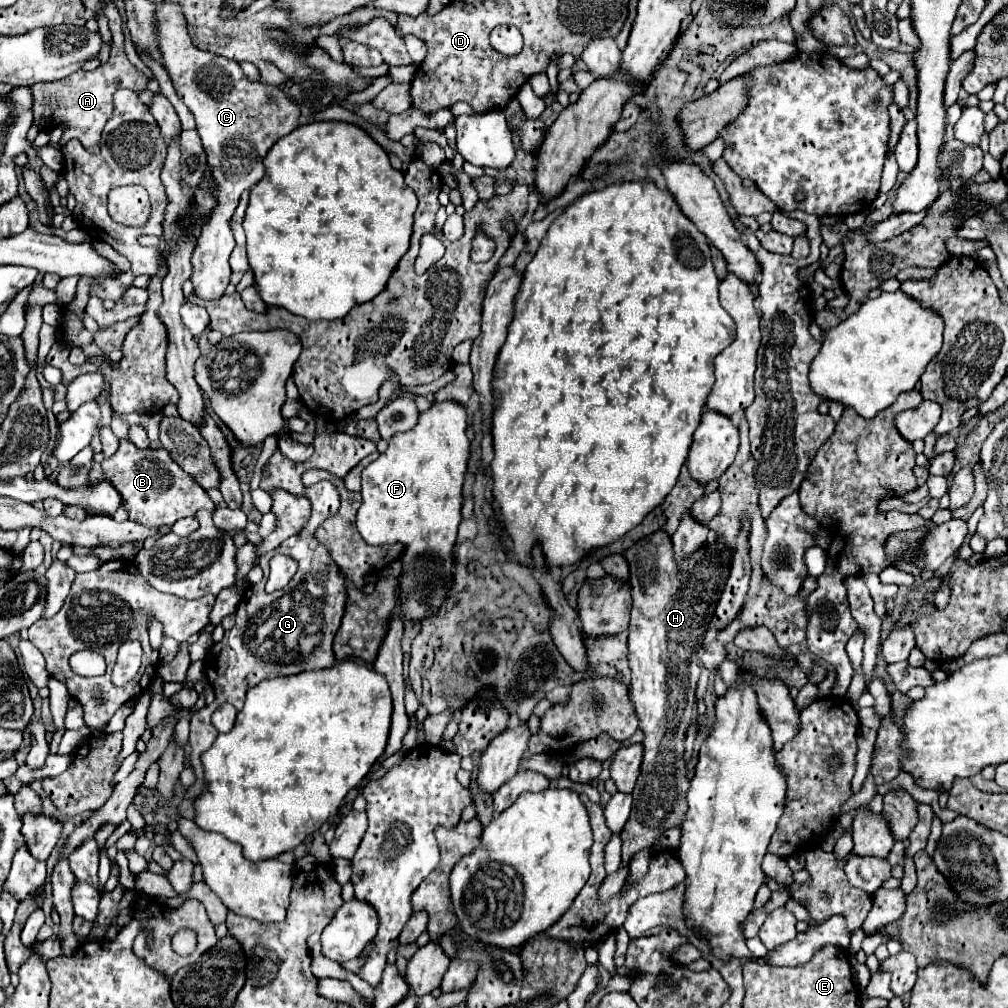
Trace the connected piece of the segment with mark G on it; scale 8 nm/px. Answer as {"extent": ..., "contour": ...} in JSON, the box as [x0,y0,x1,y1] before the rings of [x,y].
{"extent":[183,537,347,799],"contour":[[[289,537],[275,549],[275,553],[287,553],[299,563],[299,571],[291,583],[273,595],[265,593],[265,581],[251,585],[237,607],[235,627],[225,631],[219,645],[213,645],[203,659],[203,663],[209,663],[205,665],[205,677],[215,691],[215,701],[199,709],[191,719],[189,765],[193,767],[195,783],[183,793],[185,799],[195,799],[205,789],[199,757],[205,749],[209,749],[209,745],[213,745],[217,737],[217,731],[211,729],[211,713],[221,703],[231,703],[235,709],[241,709],[247,689],[255,687],[263,679],[297,675],[303,671],[327,669],[335,665],[333,637],[339,629],[347,601],[345,579],[339,573],[339,567],[331,559],[329,549],[319,541],[315,541],[311,547],[295,547],[295,541]]]}

